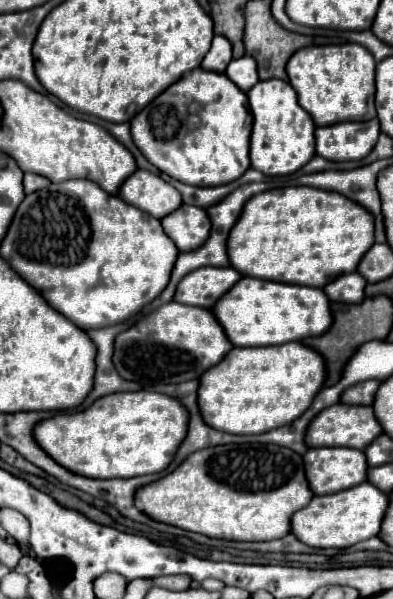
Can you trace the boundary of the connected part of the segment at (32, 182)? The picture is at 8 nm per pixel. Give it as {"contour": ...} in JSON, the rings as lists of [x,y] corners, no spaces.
{"contour":[[[32,172],[24,174],[24,190],[26,190],[26,194],[30,194],[34,190],[40,190],[42,186],[48,186],[48,184],[50,184],[50,180],[42,178],[40,174],[32,174]]]}

